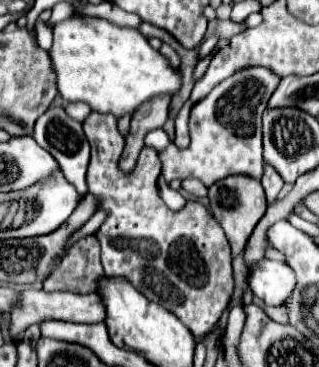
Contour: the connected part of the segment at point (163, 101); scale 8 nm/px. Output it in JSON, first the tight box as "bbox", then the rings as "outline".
{"bbox":[119,95,171,171],"outline":[[[157,95],[149,101],[145,101],[139,109],[135,109],[135,113],[131,117],[131,133],[127,137],[125,151],[119,159],[119,169],[133,171],[139,151],[143,149],[143,137],[151,129],[159,129],[165,123],[167,113],[169,113],[169,103],[171,103],[169,95]]]}

